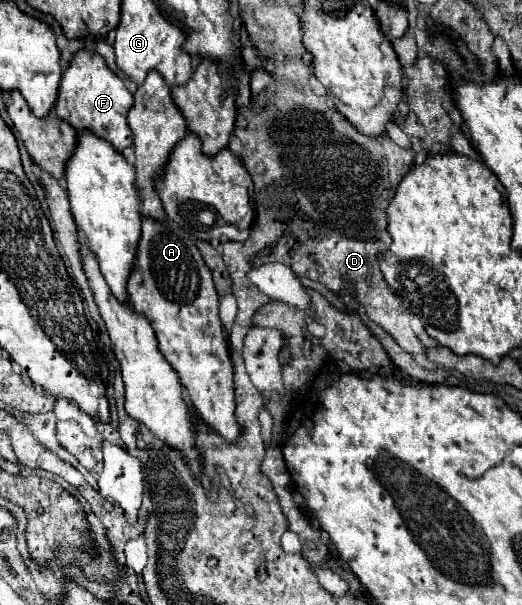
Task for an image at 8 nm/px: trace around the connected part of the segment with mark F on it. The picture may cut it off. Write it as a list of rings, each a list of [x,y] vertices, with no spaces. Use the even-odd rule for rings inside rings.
[[[82,49],[72,57],[66,71],[62,73],[54,111],[60,119],[68,121],[76,131],[88,129],[94,135],[110,141],[116,147],[116,151],[122,151],[128,145],[132,145],[132,129],[126,121],[132,103],[132,93],[124,87],[122,79],[108,69],[106,61],[98,53]]]

